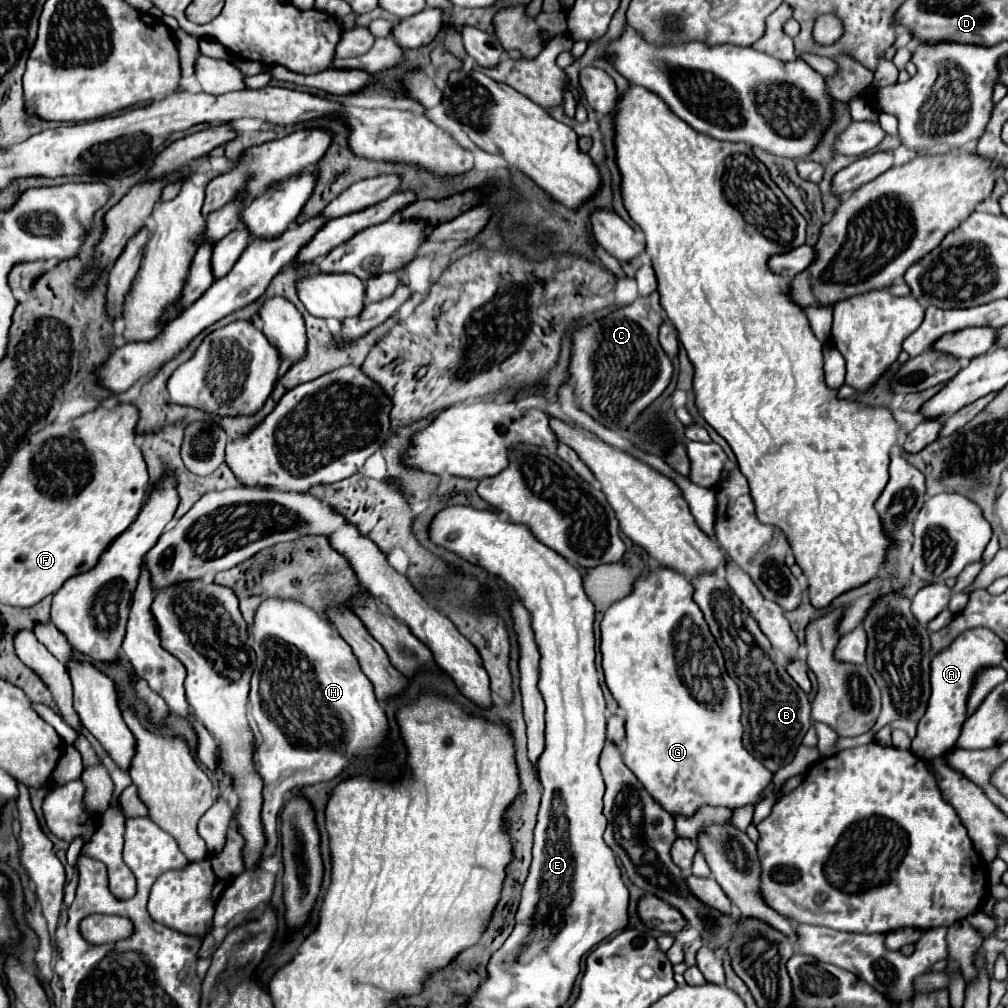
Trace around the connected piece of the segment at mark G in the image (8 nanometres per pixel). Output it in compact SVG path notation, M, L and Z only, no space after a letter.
M659 566L651 572L643 572L639 574L639 578L633 584L633 590L629 596L613 602L613 606L609 606L609 610L605 612L603 620L601 620L601 654L603 654L603 672L605 672L605 684L611 690L615 702L619 704L619 708L625 712L625 750L623 750L623 762L635 772L635 776L645 782L645 788L649 790L649 794L653 794L653 798L657 798L657 802L661 802L661 806L669 812L669 814L693 814L697 810L697 806L701 804L713 804L713 806L727 806L727 808L739 808L751 802L759 802L759 792L771 782L773 774L761 766L761 762L757 762L741 744L741 736L743 736L743 726L741 726L741 698L739 698L739 690L735 686L735 682L729 678L729 674L725 672L725 664L723 664L723 654L713 638L713 634L709 632L709 626L703 618L703 612L699 610L699 606L693 600L693 584L689 578L685 578L683 574L669 570L665 566Z

